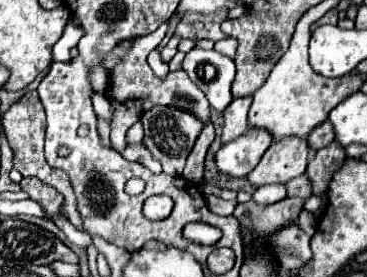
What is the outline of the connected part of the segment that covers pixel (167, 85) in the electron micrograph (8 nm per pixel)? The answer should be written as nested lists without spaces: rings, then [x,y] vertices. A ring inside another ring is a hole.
[[[162,24],[154,34],[146,34],[142,38],[138,38],[136,42],[132,42],[132,46],[126,50],[126,54],[120,58],[120,62],[112,68],[112,76],[110,76],[110,82],[108,82],[108,98],[114,102],[116,108],[112,108],[114,112],[114,118],[112,118],[112,132],[110,132],[110,140],[114,144],[114,148],[118,152],[124,150],[126,146],[126,130],[136,124],[142,114],[146,110],[150,110],[150,106],[174,106],[174,108],[180,108],[184,112],[190,112],[194,114],[202,124],[210,124],[212,118],[210,118],[210,104],[206,100],[206,96],[202,94],[202,90],[184,74],[168,74],[166,80],[160,80],[154,76],[154,72],[150,70],[148,62],[146,62],[146,56],[150,54],[150,50],[154,50],[162,38],[166,36],[166,30],[168,30],[168,24]]]

